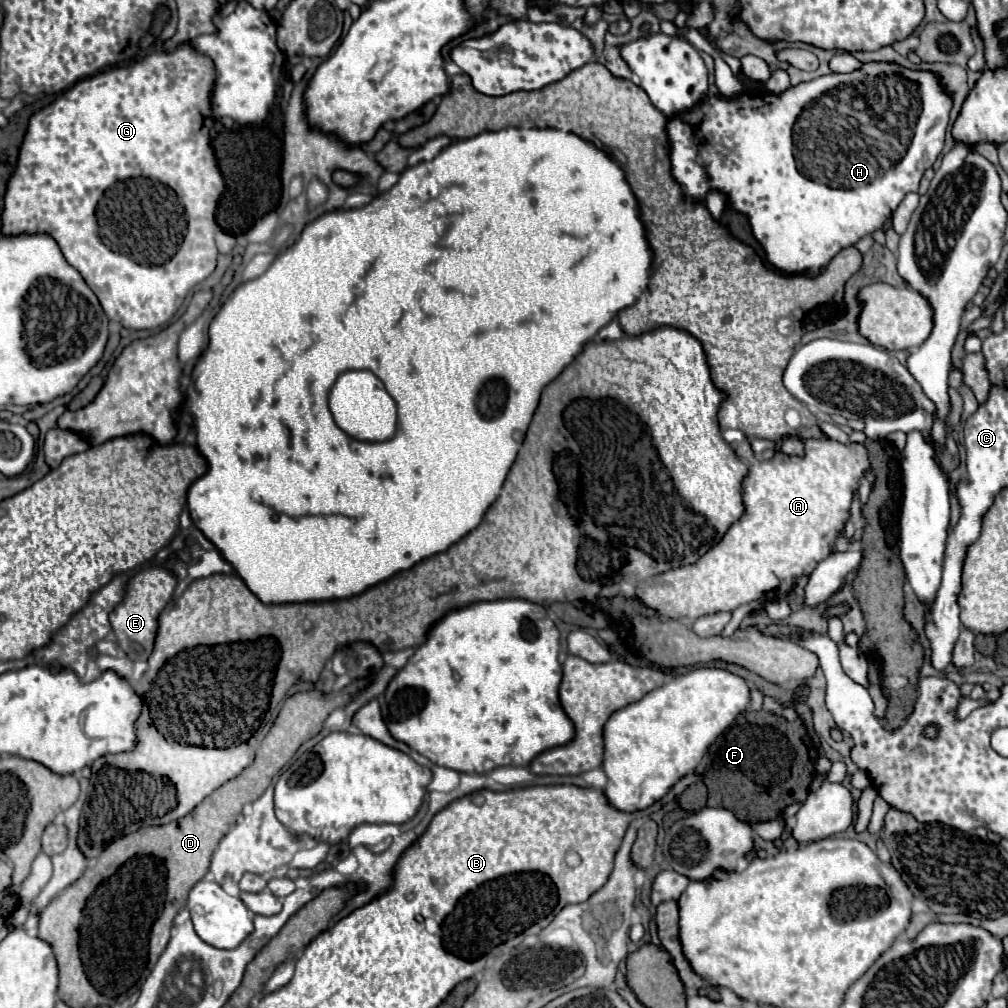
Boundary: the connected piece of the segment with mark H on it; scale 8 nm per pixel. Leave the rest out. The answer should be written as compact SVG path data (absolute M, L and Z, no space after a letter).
M884 62L864 64L860 70L850 72L850 74L820 76L812 82L802 82L798 86L792 86L778 96L776 94L740 94L734 100L724 98L724 96L710 96L704 102L700 102L694 110L690 110L686 114L670 116L670 120L668 120L666 132L670 138L670 146L672 146L672 154L670 154L672 174L674 174L676 182L680 182L684 186L686 196L690 196L694 200L704 200L706 192L712 188L718 188L724 194L728 194L734 210L744 212L750 218L752 232L754 232L756 240L764 246L766 258L776 270L786 272L786 274L800 274L800 272L816 274L842 248L848 248L848 246L856 244L862 236L872 234L874 230L882 228L884 222L890 220L890 216L894 214L894 210L898 208L898 204L902 202L902 198L908 192L918 192L918 184L920 184L924 170L932 168L938 154L942 152L950 108L952 108L952 96L940 88L940 82L932 72L916 72L916 70L902 68L898 64L884 64Z

